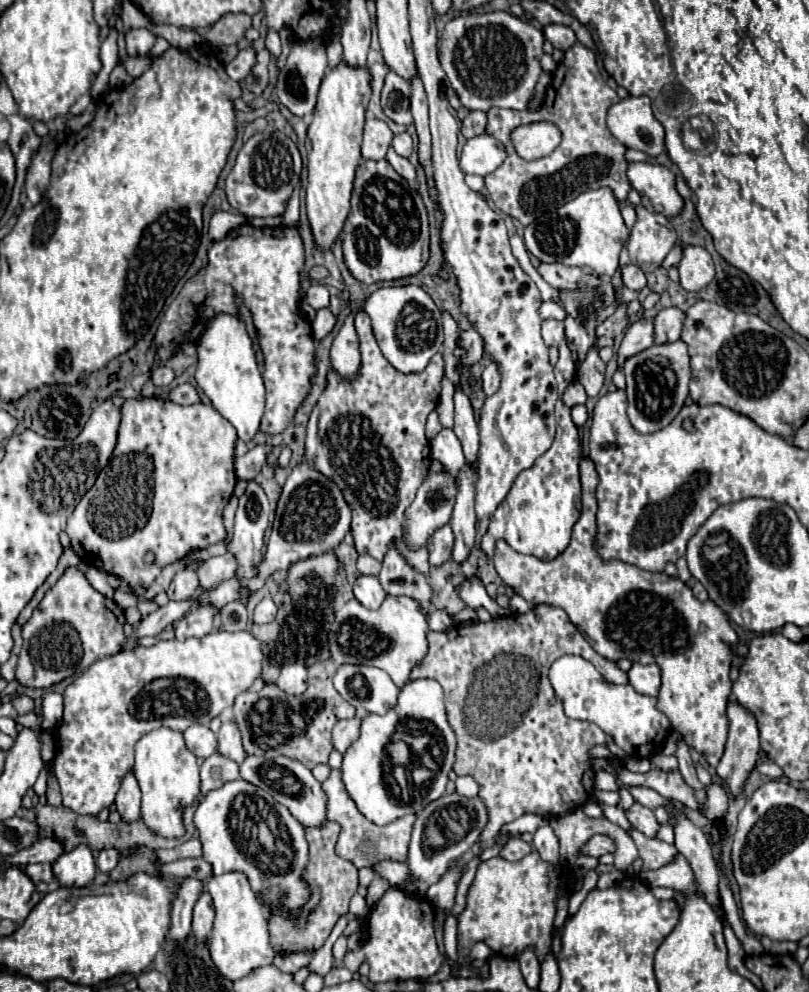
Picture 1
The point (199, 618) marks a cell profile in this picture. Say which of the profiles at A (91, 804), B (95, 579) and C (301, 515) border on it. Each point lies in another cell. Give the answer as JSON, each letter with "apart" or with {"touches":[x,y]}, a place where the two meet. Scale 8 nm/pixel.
{"A":{"touches":[194,637]},"B":"apart","C":{"touches":[211,605]}}

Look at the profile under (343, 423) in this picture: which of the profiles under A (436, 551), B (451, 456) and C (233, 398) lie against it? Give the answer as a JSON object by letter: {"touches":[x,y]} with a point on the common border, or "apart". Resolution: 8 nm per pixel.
{"A":{"touches":[428,556]},"B":{"touches":[429,449]},"C":"apart"}

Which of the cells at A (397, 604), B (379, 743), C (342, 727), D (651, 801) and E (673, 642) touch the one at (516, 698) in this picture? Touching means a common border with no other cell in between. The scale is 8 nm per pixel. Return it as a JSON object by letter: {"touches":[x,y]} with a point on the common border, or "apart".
{"A":{"touches":[424,657]},"B":{"touches":[446,712]},"C":"apart","D":{"touches":[651,789]},"E":{"touches":[577,629]}}

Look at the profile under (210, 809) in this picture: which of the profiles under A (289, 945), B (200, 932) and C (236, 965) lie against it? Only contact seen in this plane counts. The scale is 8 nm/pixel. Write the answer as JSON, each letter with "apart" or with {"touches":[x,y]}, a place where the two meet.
{"A":{"touches":[302,878]},"B":"apart","C":{"touches":[249,884]}}

